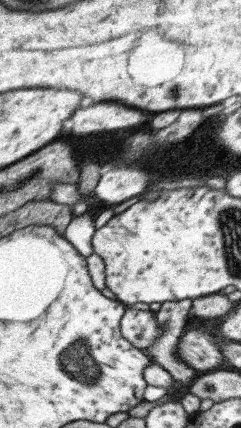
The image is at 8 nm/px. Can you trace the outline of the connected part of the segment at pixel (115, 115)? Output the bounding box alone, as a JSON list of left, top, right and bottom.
[72,102,150,134]

